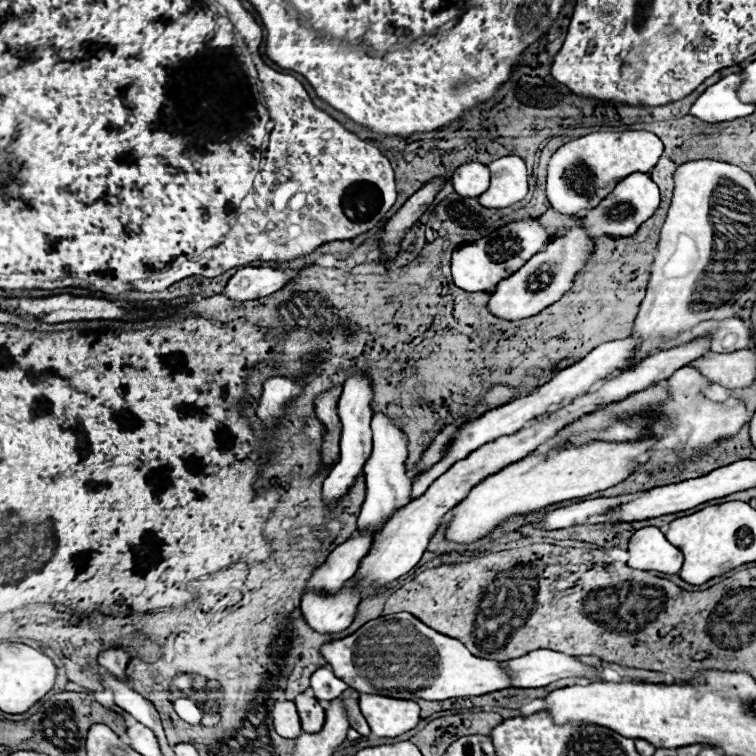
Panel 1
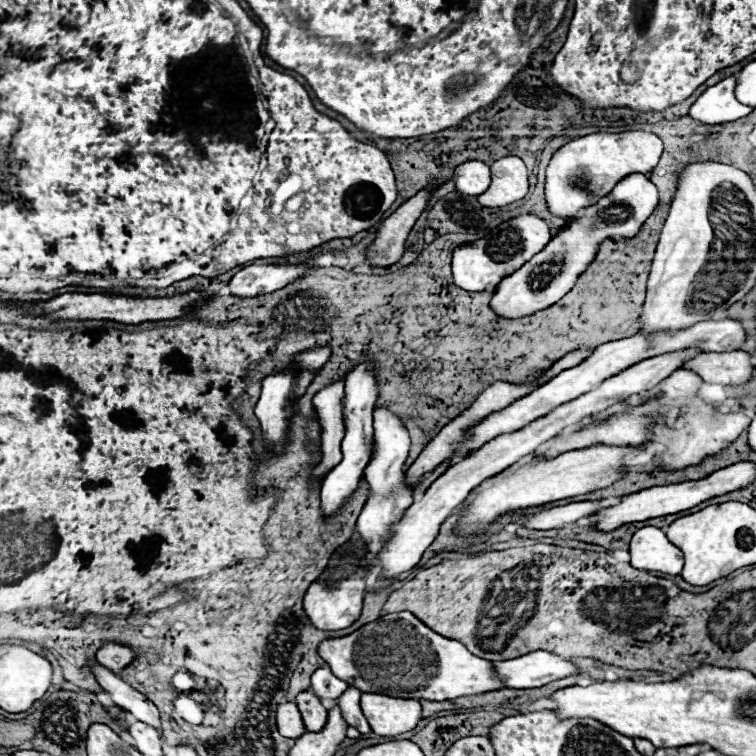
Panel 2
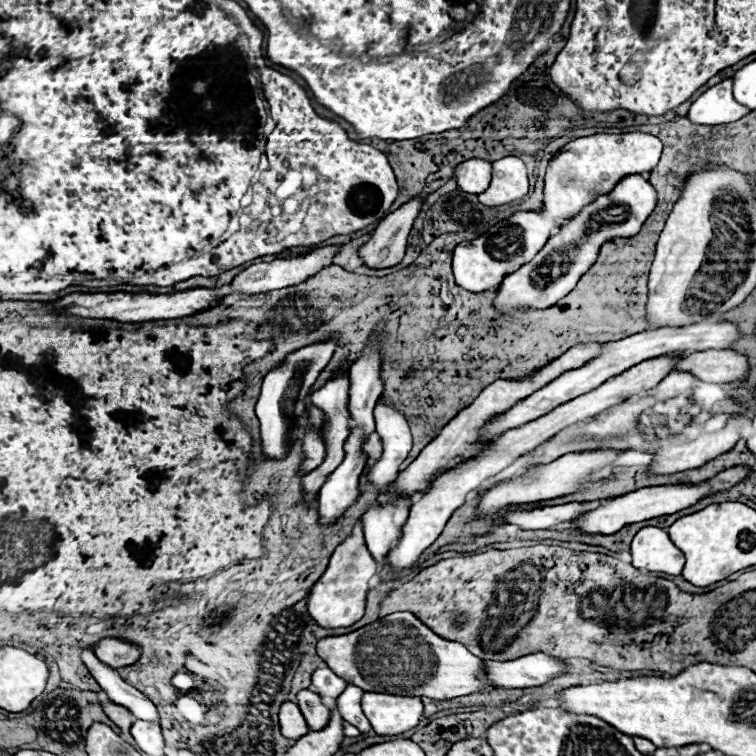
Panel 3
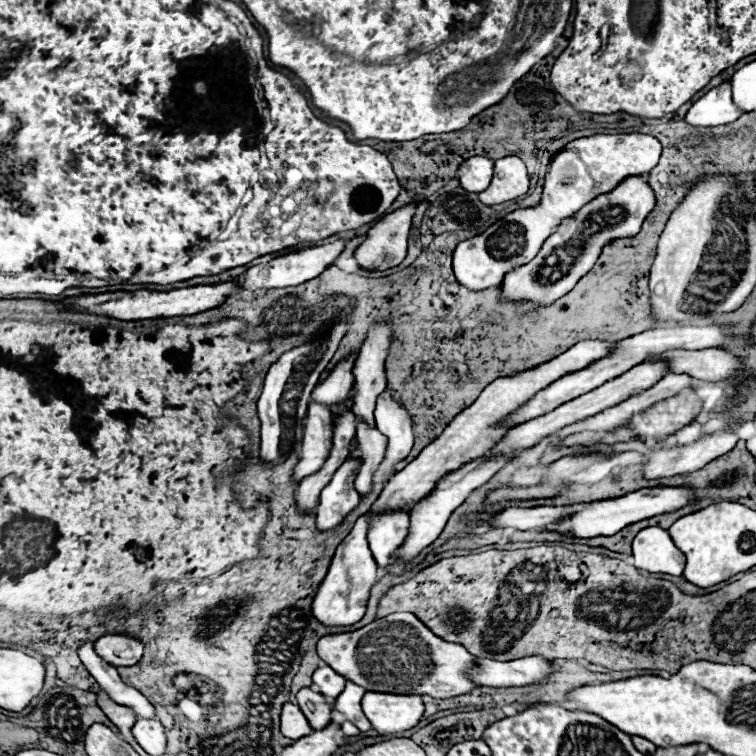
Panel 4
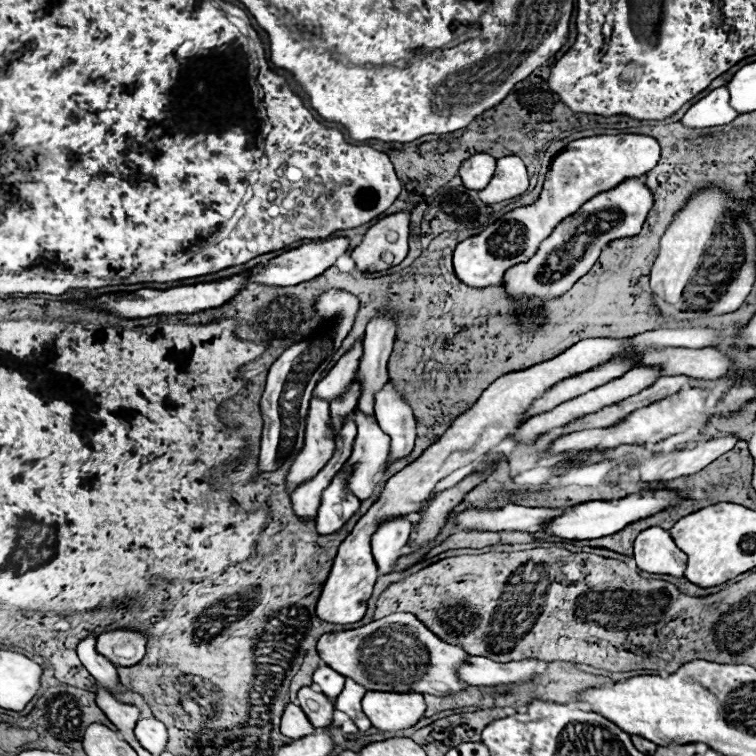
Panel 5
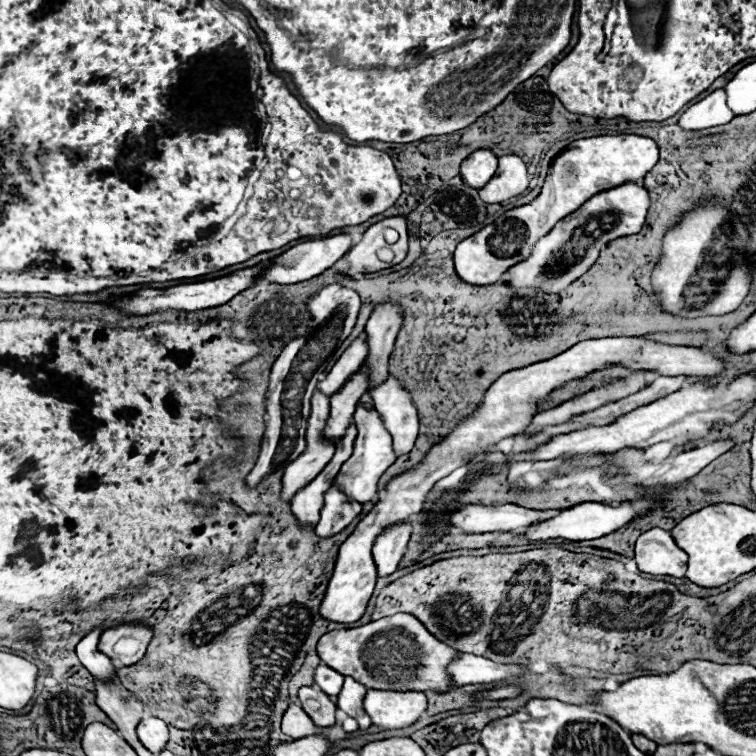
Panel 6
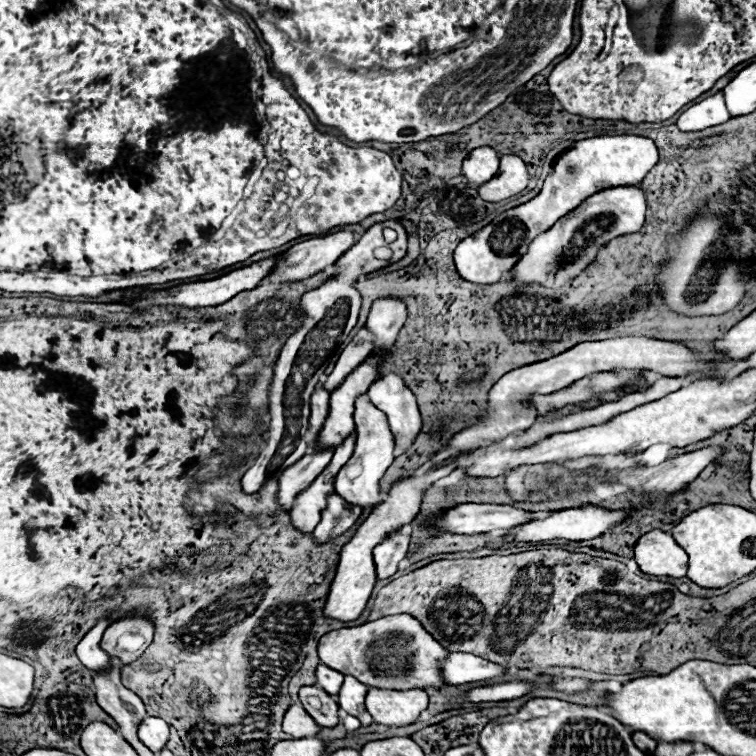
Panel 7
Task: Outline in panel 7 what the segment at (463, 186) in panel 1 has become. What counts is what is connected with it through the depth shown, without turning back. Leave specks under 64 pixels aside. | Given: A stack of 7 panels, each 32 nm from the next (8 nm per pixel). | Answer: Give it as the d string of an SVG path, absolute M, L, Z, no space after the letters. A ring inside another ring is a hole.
M488 146L476 148L462 162L462 174L468 178L470 184L480 186L480 184L488 182L496 174L498 164L500 164L500 158L494 152L494 148L488 148Z

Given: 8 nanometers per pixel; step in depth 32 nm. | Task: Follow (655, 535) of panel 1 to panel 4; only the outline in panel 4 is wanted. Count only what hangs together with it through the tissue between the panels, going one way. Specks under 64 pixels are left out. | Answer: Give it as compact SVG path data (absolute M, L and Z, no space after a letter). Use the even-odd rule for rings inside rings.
M658 526L642 528L632 542L634 566L648 572L682 576L686 556L674 546L668 530Z

